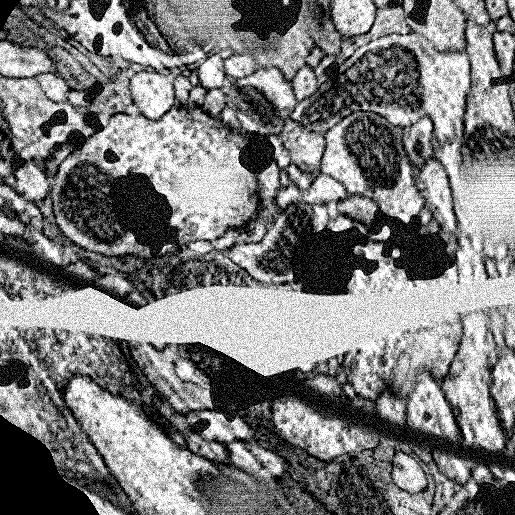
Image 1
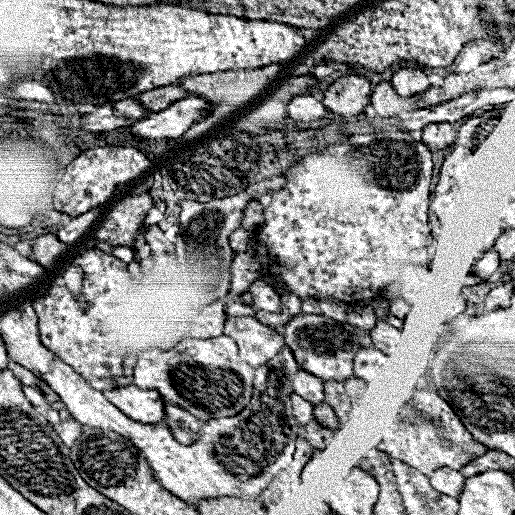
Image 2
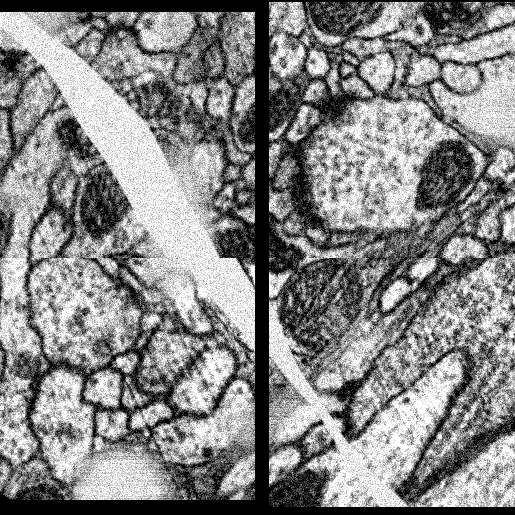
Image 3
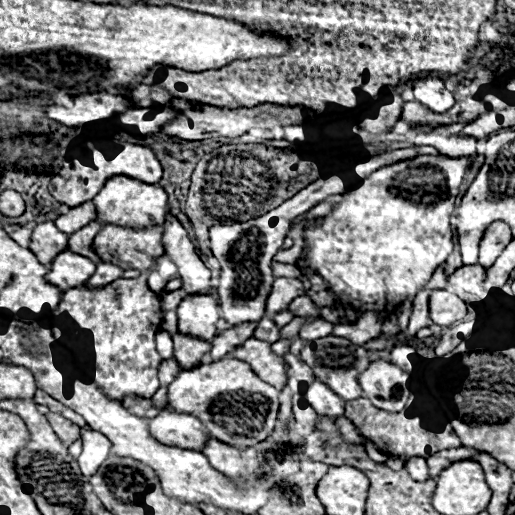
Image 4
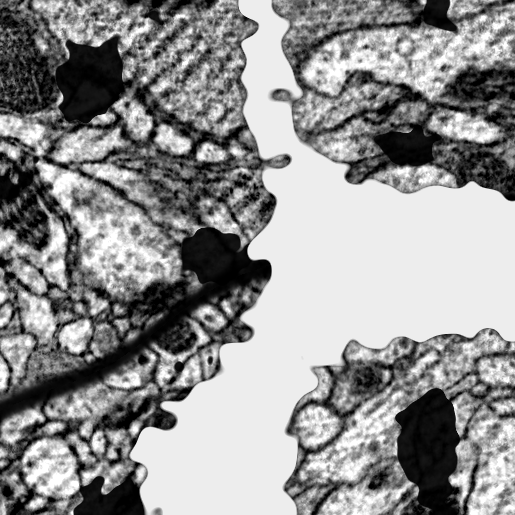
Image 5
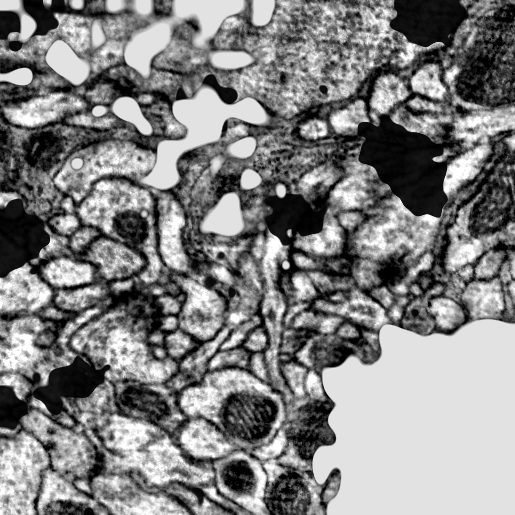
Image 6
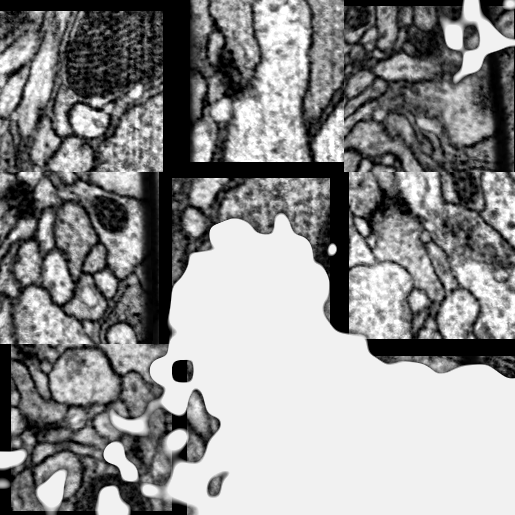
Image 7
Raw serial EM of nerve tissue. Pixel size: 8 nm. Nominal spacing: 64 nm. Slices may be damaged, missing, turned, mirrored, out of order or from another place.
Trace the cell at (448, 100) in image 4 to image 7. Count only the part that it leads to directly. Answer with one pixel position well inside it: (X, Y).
(87, 123)

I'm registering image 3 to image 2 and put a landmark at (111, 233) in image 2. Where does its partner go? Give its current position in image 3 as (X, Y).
(156, 349)

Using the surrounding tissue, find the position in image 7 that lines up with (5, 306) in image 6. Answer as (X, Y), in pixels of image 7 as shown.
(18, 329)

